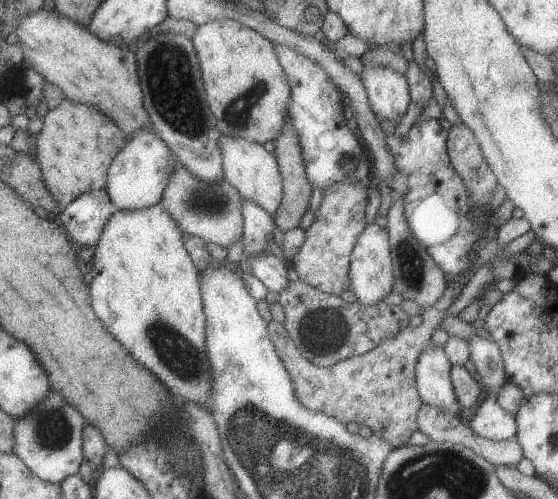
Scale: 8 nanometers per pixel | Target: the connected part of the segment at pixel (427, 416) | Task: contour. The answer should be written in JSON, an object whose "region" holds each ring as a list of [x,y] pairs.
{"region":[[[420,406],[420,410],[416,412],[416,424],[418,424],[418,432],[426,434],[426,438],[430,438],[430,442],[452,442],[452,444],[462,444],[466,448],[470,448],[472,452],[476,452],[478,456],[482,456],[486,462],[490,462],[494,468],[496,466],[508,466],[508,468],[514,468],[522,458],[524,458],[524,452],[518,444],[516,438],[512,440],[504,440],[504,442],[492,442],[492,440],[486,440],[478,434],[474,434],[472,428],[464,426],[460,422],[460,416],[454,416],[454,414],[442,414],[440,410],[432,408],[432,406]]]}

